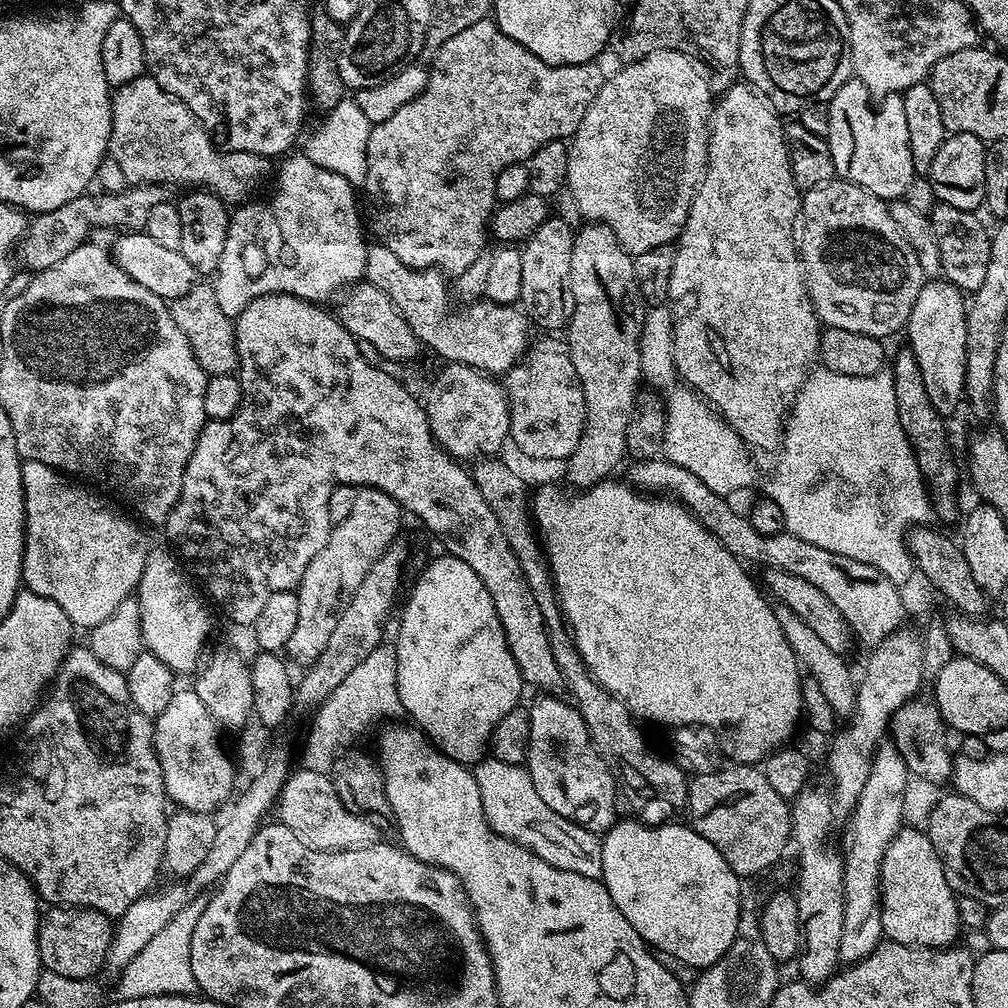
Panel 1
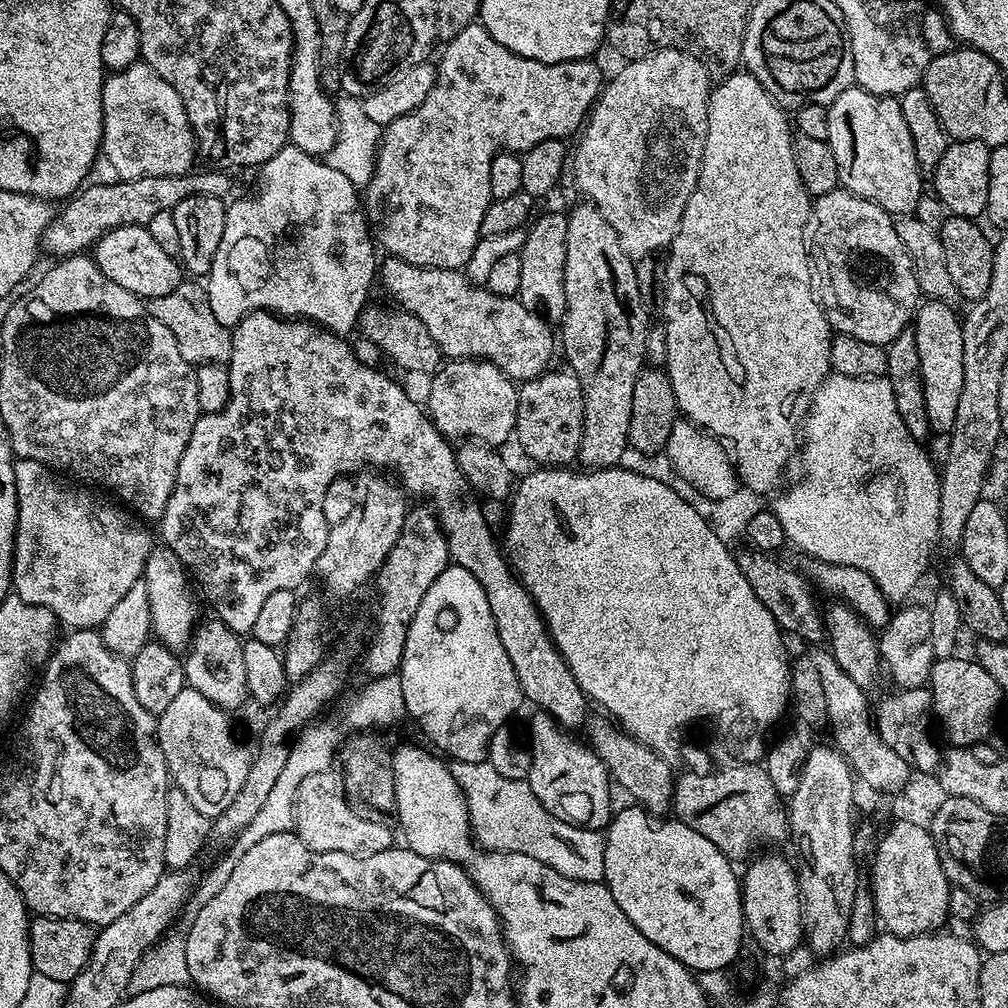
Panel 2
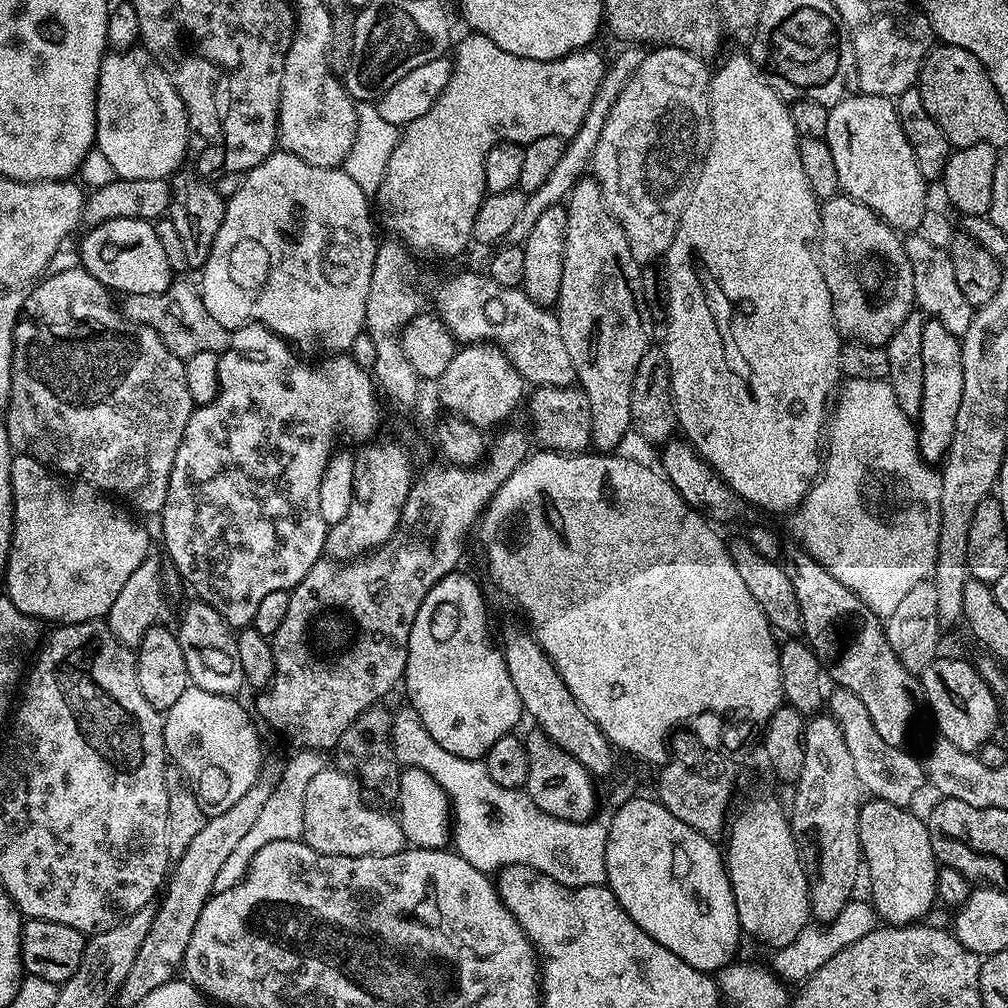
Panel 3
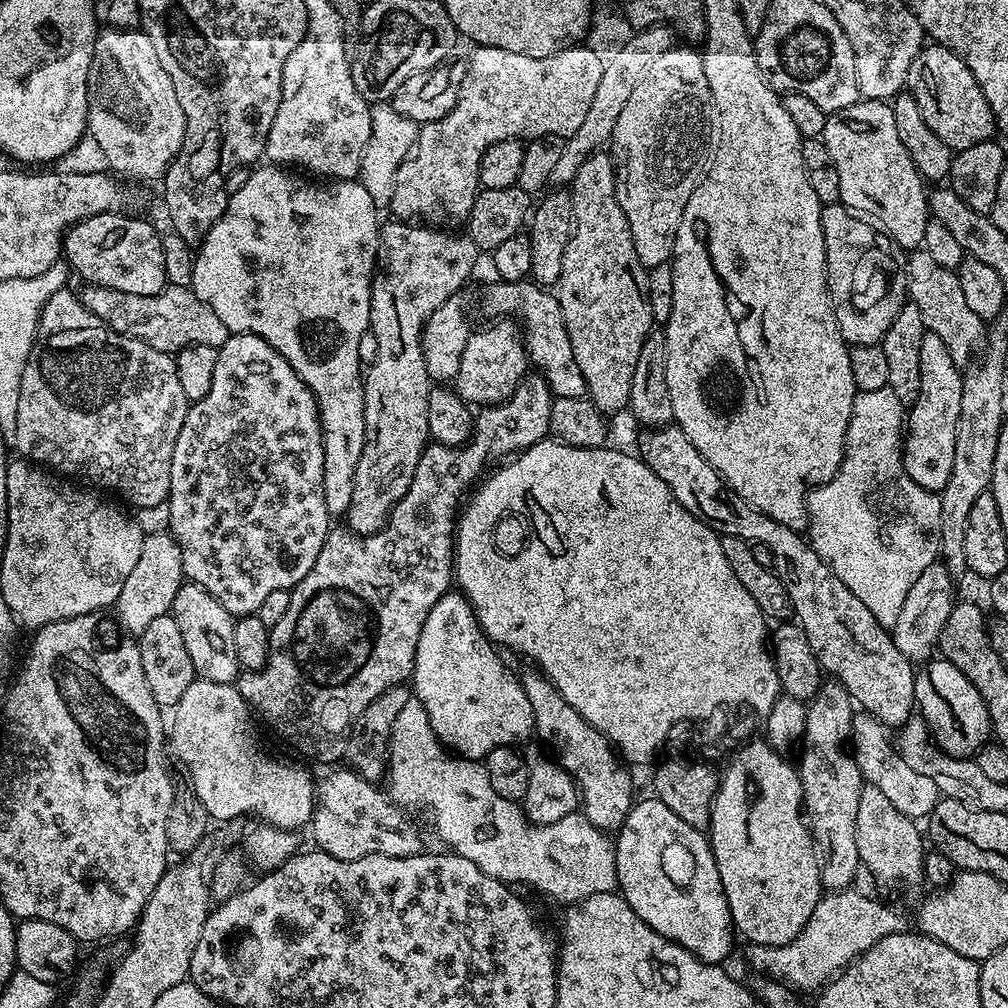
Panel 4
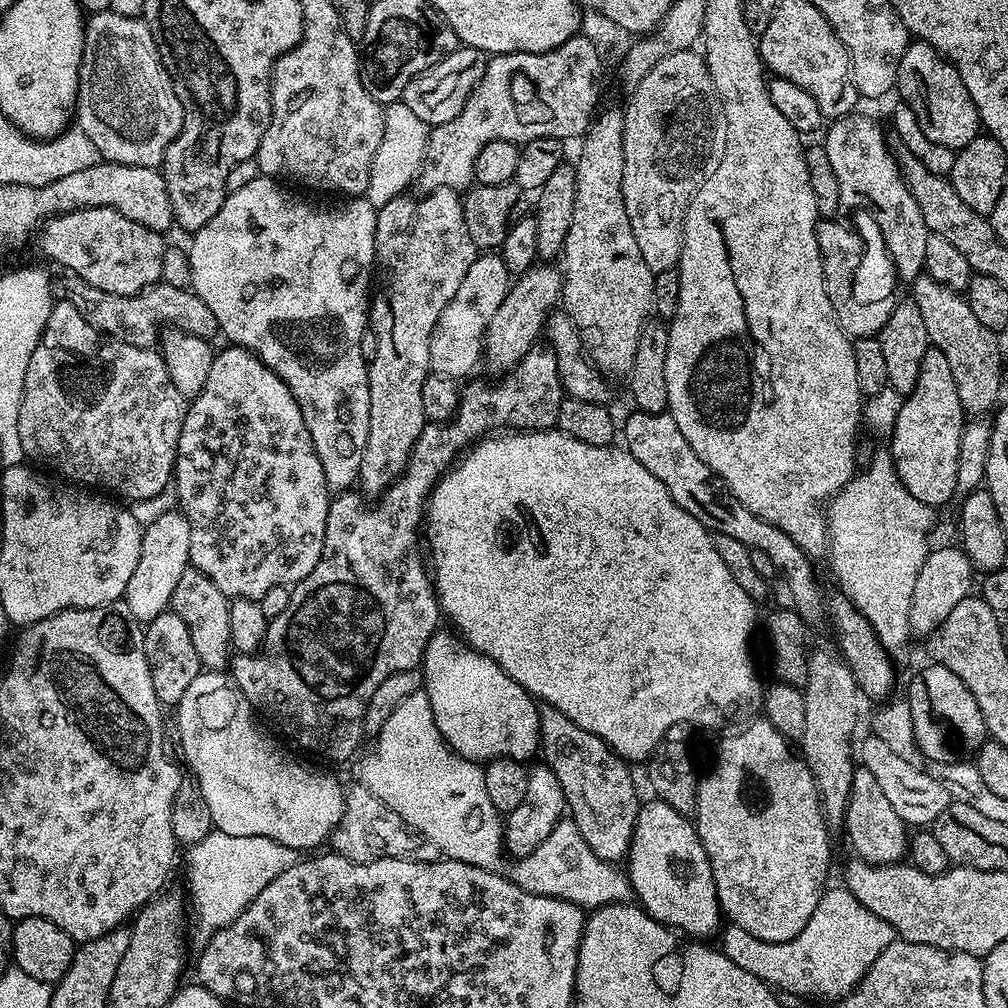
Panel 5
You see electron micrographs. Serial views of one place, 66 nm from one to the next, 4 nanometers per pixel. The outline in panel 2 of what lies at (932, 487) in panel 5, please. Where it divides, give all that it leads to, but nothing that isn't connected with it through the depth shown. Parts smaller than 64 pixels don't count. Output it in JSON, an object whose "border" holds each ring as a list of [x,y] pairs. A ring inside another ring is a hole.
{"border":[[[925,299],[914,313],[918,342],[918,362],[922,362],[922,386],[926,394],[928,426],[933,433],[951,433],[954,418],[958,418],[958,397],[962,394],[962,330],[957,309],[941,300]]]}

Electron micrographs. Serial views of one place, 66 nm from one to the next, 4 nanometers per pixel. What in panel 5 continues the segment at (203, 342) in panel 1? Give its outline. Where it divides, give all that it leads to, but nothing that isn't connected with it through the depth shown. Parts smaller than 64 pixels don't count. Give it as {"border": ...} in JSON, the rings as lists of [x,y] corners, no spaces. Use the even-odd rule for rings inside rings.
{"border":[[[68,274],[65,277],[61,284],[59,281],[59,295],[69,300],[78,310],[78,314],[82,314],[86,322],[90,322],[90,326],[108,336],[113,336],[116,340],[139,348],[152,348],[157,343],[162,325],[181,328],[184,332],[205,338],[217,335],[216,319],[214,314],[210,314],[210,306],[206,306],[202,298],[198,298],[195,292],[187,288],[161,282],[153,284],[150,288],[143,288],[141,292],[136,292],[132,296],[119,296],[106,290],[98,290],[85,280],[81,280],[79,276]]]}

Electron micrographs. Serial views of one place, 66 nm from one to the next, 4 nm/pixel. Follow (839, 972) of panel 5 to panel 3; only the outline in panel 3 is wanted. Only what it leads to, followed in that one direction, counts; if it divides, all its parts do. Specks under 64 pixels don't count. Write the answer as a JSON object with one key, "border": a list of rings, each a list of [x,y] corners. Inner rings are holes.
{"border":[[[853,898],[838,914],[838,918],[830,922],[810,922],[804,927],[802,934],[794,938],[794,942],[775,949],[771,953],[770,967],[781,980],[789,985],[799,985],[809,980],[818,970],[822,970],[822,966],[826,966],[826,962],[830,962],[830,958],[838,954],[838,950],[846,950],[846,946],[850,946],[850,942],[858,942],[858,938],[866,938],[866,934],[870,934],[877,926],[876,909],[871,903],[867,899]]]}

